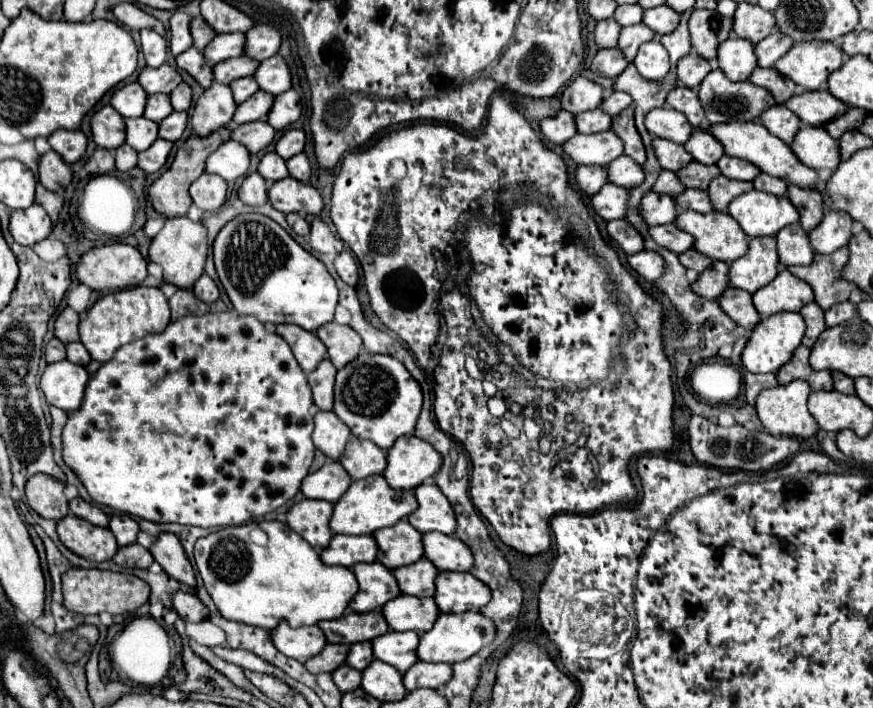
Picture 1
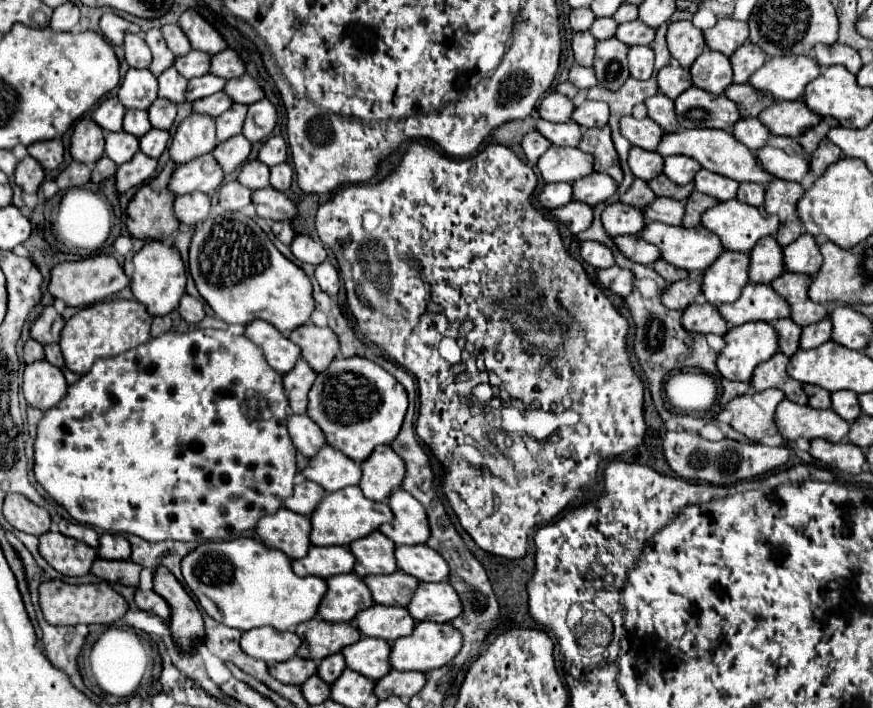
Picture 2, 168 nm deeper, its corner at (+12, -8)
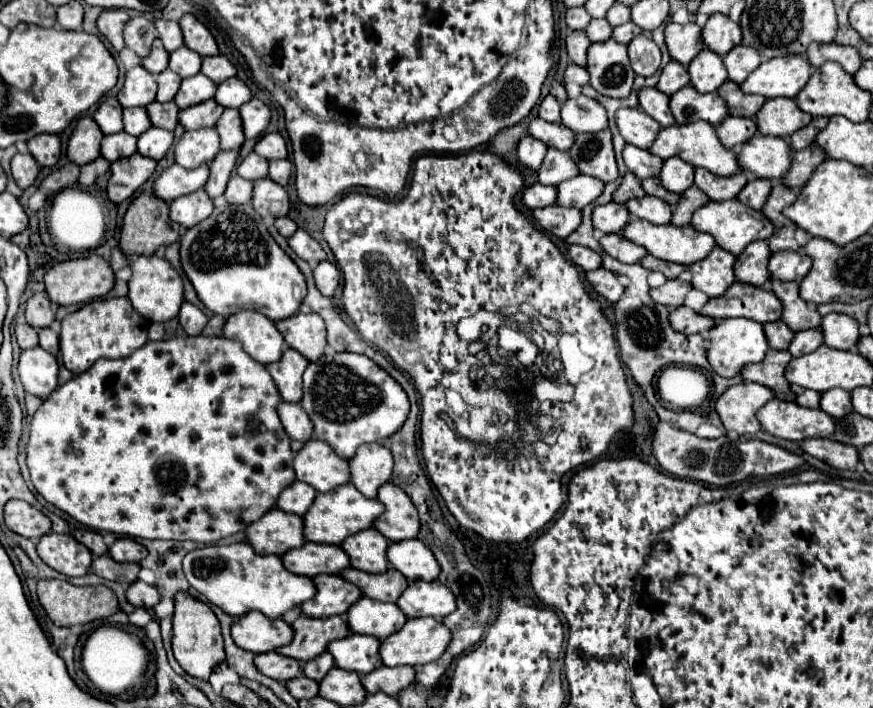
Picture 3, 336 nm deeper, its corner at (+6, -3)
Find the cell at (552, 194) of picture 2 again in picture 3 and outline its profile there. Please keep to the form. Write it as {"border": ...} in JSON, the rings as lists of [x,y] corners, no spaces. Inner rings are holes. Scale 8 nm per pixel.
{"border":[[[533,184],[523,192],[523,202],[533,210],[543,208],[543,206],[551,206],[557,202],[557,186]]]}

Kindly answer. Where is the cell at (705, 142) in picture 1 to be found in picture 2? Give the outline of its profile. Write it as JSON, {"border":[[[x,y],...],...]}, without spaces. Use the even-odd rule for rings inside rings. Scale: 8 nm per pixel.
{"border":[[[685,155],[667,157],[665,165],[663,165],[663,173],[675,185],[687,185],[687,183],[691,183],[693,177],[695,177],[695,173],[699,169],[701,169],[701,165],[695,163],[695,159],[685,157]]]}

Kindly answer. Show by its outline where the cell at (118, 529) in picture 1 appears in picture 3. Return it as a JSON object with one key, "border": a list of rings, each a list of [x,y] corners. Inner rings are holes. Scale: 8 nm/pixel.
{"border":[[[117,538],[109,548],[109,556],[117,562],[141,562],[147,556],[147,548],[133,538]]]}

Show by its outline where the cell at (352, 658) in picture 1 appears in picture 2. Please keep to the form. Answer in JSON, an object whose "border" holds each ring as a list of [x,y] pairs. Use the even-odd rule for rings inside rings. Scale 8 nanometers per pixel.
{"border":[[[335,653],[331,657],[325,657],[321,663],[319,663],[319,669],[317,669],[317,675],[327,681],[327,683],[333,683],[345,669],[345,659],[341,653]]]}

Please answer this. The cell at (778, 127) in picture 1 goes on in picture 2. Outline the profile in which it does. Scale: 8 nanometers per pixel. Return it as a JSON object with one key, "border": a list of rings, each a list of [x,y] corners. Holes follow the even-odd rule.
{"border":[[[741,119],[739,123],[733,125],[731,133],[735,135],[735,139],[739,139],[739,143],[749,147],[751,151],[761,149],[769,139],[769,133],[759,119]]]}

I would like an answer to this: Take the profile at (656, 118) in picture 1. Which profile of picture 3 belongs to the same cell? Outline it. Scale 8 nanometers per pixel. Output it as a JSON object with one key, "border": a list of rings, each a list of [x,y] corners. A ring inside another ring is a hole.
{"border":[[[621,108],[617,112],[617,128],[627,144],[633,144],[639,148],[651,148],[653,140],[661,130],[661,124],[657,124],[641,108],[635,108],[635,110]]]}

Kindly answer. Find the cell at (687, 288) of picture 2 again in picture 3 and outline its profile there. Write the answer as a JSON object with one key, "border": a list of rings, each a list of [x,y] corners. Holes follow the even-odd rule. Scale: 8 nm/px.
{"border":[[[667,280],[661,288],[653,288],[651,290],[651,296],[659,304],[665,304],[669,308],[677,308],[677,306],[683,306],[685,296],[687,296],[687,292],[691,288],[693,286],[689,282],[683,282],[683,280]]]}

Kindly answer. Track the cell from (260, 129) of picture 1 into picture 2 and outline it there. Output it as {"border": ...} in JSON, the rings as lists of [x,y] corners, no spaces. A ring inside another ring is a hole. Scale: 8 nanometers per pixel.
{"border":[[[235,135],[235,137],[219,143],[213,149],[213,155],[215,155],[219,167],[223,169],[223,173],[231,173],[239,165],[243,165],[247,161],[249,153],[251,153],[251,143],[243,135]]]}

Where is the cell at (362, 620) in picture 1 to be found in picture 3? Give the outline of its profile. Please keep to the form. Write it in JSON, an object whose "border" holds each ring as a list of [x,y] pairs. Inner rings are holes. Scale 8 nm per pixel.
{"border":[[[299,616],[293,622],[293,630],[295,630],[293,644],[279,648],[277,652],[283,656],[291,656],[299,662],[309,662],[317,658],[321,652],[327,650],[327,646],[333,640],[349,636],[349,626],[341,616],[331,618]]]}

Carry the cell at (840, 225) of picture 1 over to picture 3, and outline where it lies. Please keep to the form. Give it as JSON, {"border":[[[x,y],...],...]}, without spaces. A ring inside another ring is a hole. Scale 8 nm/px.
{"border":[[[781,250],[771,256],[771,276],[777,280],[801,280],[813,266],[803,250]]]}

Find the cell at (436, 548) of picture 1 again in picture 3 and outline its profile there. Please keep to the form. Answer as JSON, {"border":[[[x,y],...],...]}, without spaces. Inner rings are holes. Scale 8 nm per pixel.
{"border":[[[401,540],[391,542],[387,550],[387,558],[391,566],[409,580],[437,580],[441,574],[441,566],[437,566],[437,560],[427,544],[421,540]]]}

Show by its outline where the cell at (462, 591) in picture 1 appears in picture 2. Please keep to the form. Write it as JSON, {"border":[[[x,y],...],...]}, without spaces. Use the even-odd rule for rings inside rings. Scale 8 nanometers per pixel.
{"border":[[[419,583],[407,611],[415,621],[449,623],[461,615],[461,601],[449,583]]]}

